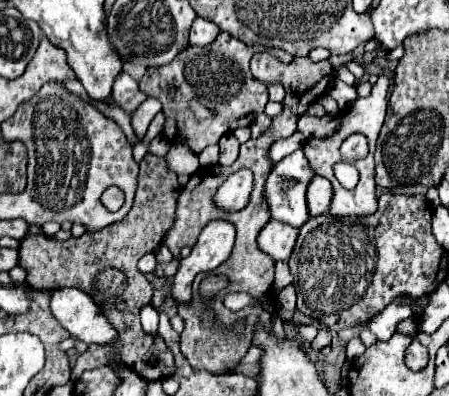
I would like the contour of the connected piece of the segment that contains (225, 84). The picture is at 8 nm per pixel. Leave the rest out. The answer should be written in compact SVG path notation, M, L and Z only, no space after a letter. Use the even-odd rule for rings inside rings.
M220 33L216 41L208 47L186 47L176 61L170 61L164 67L152 67L144 73L138 87L148 97L156 97L162 103L166 117L162 135L172 145L180 143L180 103L182 103L182 145L188 145L196 155L202 153L208 145L216 145L224 133L232 133L240 125L248 127L256 115L264 113L268 103L266 87L250 75L248 63L254 53L262 51L258 45L246 45L230 33ZM198 97L202 105L218 111L216 119L196 121L188 109L188 101Z

